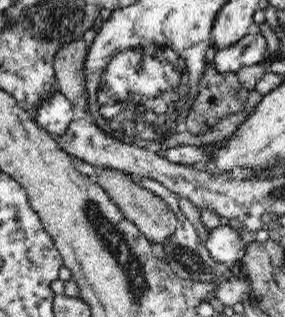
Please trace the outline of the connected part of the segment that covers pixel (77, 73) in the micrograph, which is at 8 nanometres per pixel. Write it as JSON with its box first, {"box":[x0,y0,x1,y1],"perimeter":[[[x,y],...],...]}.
{"box":[53,38,88,111],"perimeter":[[[78,38],[59,47],[53,57],[55,83],[59,85],[58,91],[72,102],[73,107],[79,107],[84,111],[86,102],[84,97],[83,63],[88,48],[86,41]]]}

